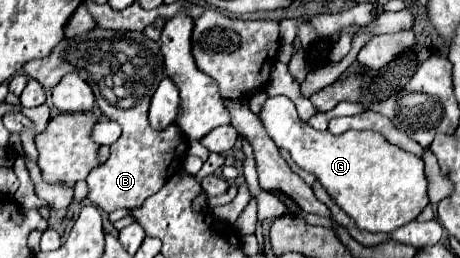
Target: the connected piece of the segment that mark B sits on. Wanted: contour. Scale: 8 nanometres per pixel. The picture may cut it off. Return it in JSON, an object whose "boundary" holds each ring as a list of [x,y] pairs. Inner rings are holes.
{"boundary":[[[94,29],[86,35],[78,35],[74,39],[64,39],[54,47],[54,51],[44,59],[34,59],[24,65],[24,73],[36,81],[40,81],[42,87],[52,89],[60,83],[60,79],[68,73],[78,73],[94,91],[96,103],[108,119],[114,119],[122,127],[122,135],[116,143],[110,145],[110,157],[106,163],[94,167],[90,175],[86,177],[88,183],[88,199],[100,207],[106,213],[112,213],[116,209],[138,209],[142,203],[158,193],[162,189],[162,183],[170,179],[170,175],[178,175],[184,167],[184,159],[188,155],[188,143],[182,135],[182,131],[172,123],[170,127],[162,131],[154,131],[148,123],[148,107],[152,93],[156,91],[158,83],[164,79],[164,67],[162,67],[162,51],[156,41],[150,41],[144,37],[144,33],[116,33],[108,29]]]}

